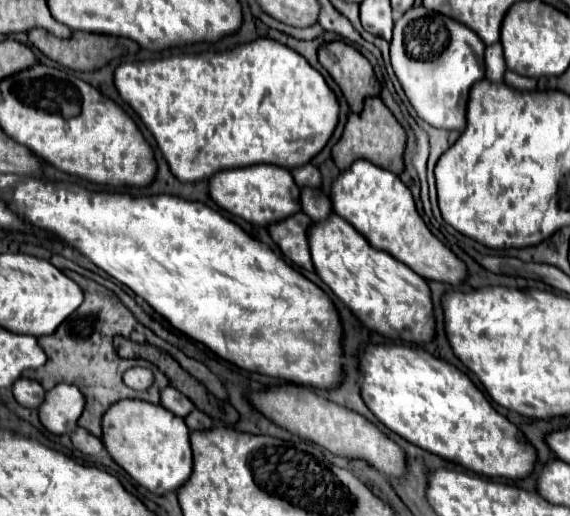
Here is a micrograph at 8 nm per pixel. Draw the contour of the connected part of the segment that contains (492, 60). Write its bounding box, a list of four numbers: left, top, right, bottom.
[485,43,505,83]

